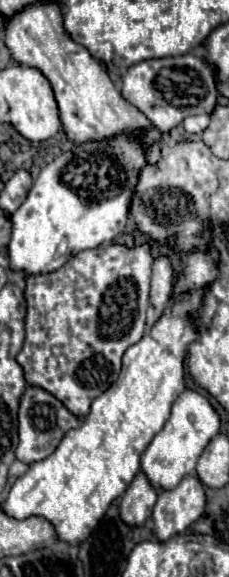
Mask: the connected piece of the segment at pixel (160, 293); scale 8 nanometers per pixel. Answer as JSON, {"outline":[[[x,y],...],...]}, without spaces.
{"outline":[[[158,257],[154,259],[154,267],[152,267],[152,287],[150,287],[150,305],[148,305],[148,321],[146,327],[150,329],[156,319],[162,315],[166,301],[170,297],[170,289],[172,289],[172,259],[170,257]]]}

